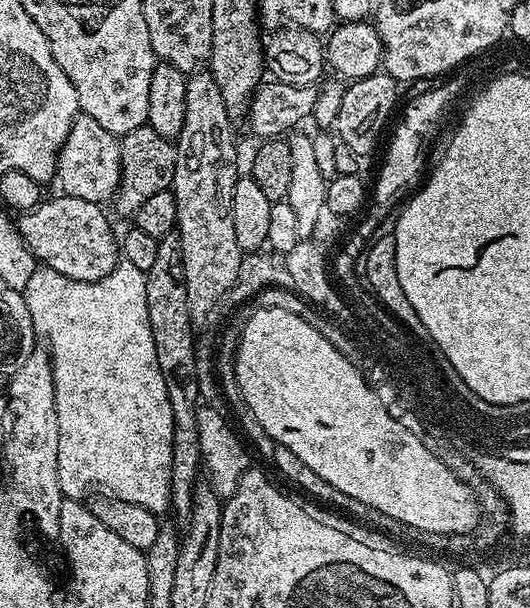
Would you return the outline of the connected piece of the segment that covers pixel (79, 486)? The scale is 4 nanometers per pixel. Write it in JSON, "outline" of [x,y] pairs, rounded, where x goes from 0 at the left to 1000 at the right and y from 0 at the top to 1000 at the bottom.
{"outline":[[[230,426],[202,451],[202,457],[187,457],[179,464],[157,464],[142,457],[126,457],[94,441],[74,438],[66,451],[58,451],[58,464],[51,464],[45,482],[51,510],[62,525],[62,543],[72,554],[85,553],[83,564],[92,574],[100,592],[100,627],[104,628],[104,668],[111,688],[111,753],[108,778],[117,817],[153,819],[174,796],[185,796],[185,804],[204,814],[221,817],[232,826],[247,826],[255,832],[270,832],[298,845],[317,844],[319,832],[319,727],[323,722],[323,686],[319,681],[319,656],[315,635],[308,635],[308,609],[300,609],[300,589],[292,589],[292,556],[285,556],[285,536],[277,530],[277,470],[274,449],[247,431]]]}

